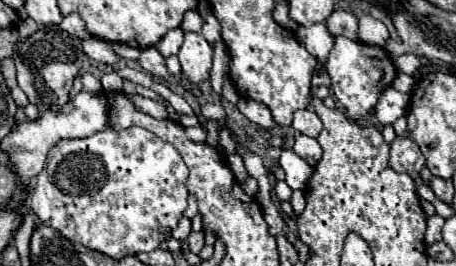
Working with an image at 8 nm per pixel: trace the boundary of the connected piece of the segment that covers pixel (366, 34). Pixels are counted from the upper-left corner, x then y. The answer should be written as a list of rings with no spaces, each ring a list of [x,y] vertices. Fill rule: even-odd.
[[[371,16],[359,18],[359,40],[363,44],[383,46],[389,40],[389,30],[381,20],[375,20]]]

